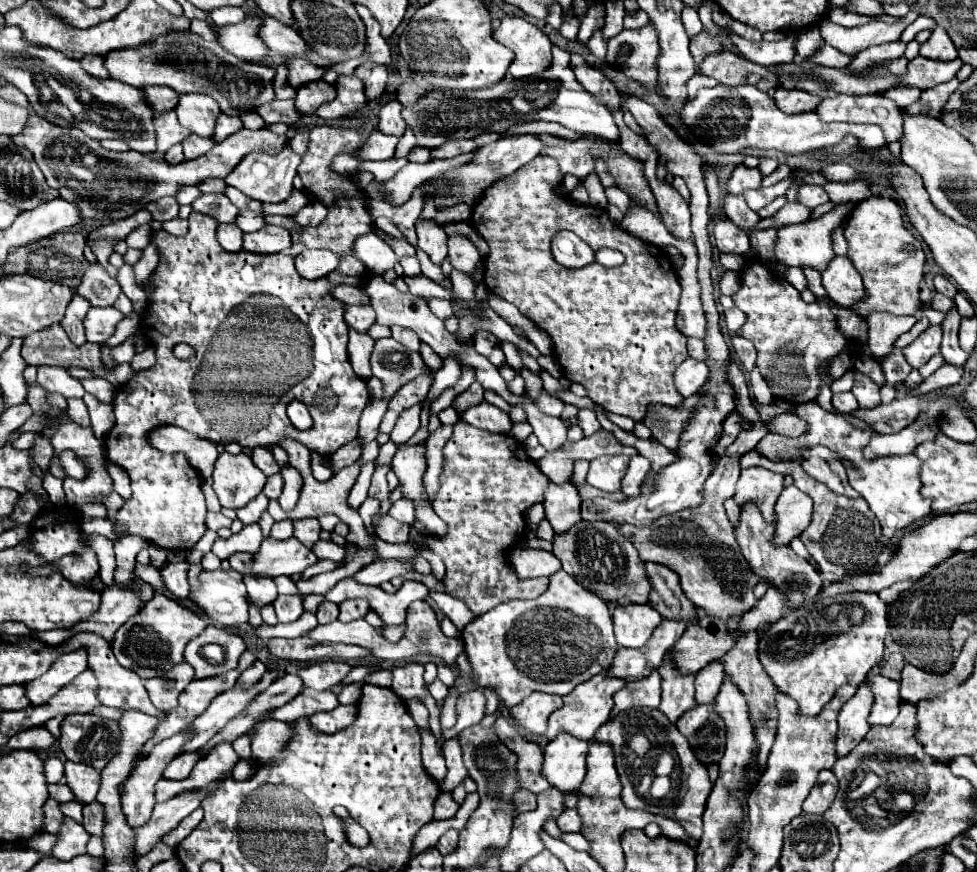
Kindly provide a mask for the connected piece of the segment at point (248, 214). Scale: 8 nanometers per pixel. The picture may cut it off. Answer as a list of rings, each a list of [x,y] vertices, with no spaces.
[[[240,211],[240,217],[236,219],[236,225],[244,231],[244,233],[254,233],[266,227],[264,221],[264,213],[254,213],[254,211]]]

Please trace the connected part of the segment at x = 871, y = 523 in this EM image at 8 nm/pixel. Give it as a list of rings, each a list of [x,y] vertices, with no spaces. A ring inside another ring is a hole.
[[[755,449],[742,457],[740,465],[742,469],[746,469],[746,465],[762,465],[770,471],[792,475],[794,485],[814,501],[812,525],[806,529],[806,533],[802,533],[800,539],[810,557],[818,563],[818,573],[824,577],[824,583],[840,583],[844,577],[868,573],[878,565],[878,555],[886,543],[876,515],[862,497],[850,499],[846,495],[834,495],[834,491],[830,491],[826,485],[808,477],[808,473],[802,473],[798,461],[771,461]]]

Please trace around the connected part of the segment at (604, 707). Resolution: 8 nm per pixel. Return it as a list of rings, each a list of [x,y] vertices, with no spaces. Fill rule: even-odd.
[[[604,671],[602,675],[594,675],[590,681],[578,685],[572,693],[568,693],[568,695],[564,697],[564,705],[550,715],[550,719],[548,719],[548,729],[546,729],[544,737],[546,737],[548,741],[552,741],[552,739],[556,739],[556,735],[558,735],[560,731],[566,731],[566,733],[574,735],[576,739],[582,739],[582,741],[588,741],[588,743],[594,741],[594,733],[596,733],[598,727],[604,725],[604,723],[608,721],[608,717],[610,717],[610,711],[612,711],[612,707],[614,707],[614,699],[612,699],[614,691],[618,691],[620,685],[624,685],[624,683],[626,683],[626,681],[622,681],[622,679],[610,679],[610,677],[606,677],[606,671]]]

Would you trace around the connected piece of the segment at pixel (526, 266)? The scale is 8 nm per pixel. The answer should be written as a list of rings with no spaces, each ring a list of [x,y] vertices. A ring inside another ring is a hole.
[[[538,157],[522,165],[518,173],[512,173],[510,177],[494,183],[484,193],[482,201],[474,205],[472,223],[490,245],[490,255],[484,259],[484,285],[494,295],[516,305],[522,315],[526,315],[534,325],[550,335],[554,343],[554,359],[560,363],[564,375],[570,381],[580,383],[588,391],[588,397],[594,403],[602,405],[606,411],[642,421],[642,417],[646,415],[646,405],[650,405],[652,401],[664,401],[664,405],[680,405],[684,399],[674,389],[672,375],[688,355],[688,337],[684,337],[674,325],[680,299],[680,283],[672,261],[668,259],[664,249],[648,245],[638,237],[622,231],[616,223],[602,219],[606,217],[604,209],[570,203],[568,197],[556,191],[560,183],[562,173],[558,169],[558,163],[550,157]],[[562,229],[576,233],[594,251],[604,247],[616,249],[626,257],[626,261],[620,267],[610,269],[600,263],[592,263],[582,269],[570,271],[556,263],[550,251],[552,237]],[[510,239],[518,239],[520,243],[516,243],[514,249],[508,249],[506,245],[510,243]]]

